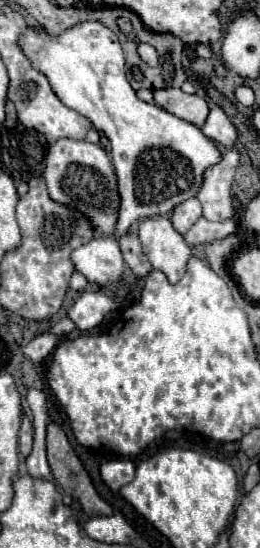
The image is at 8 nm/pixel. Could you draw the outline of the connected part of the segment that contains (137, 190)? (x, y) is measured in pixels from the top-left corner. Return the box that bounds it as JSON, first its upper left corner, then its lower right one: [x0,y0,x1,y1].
[19,23,221,235]

